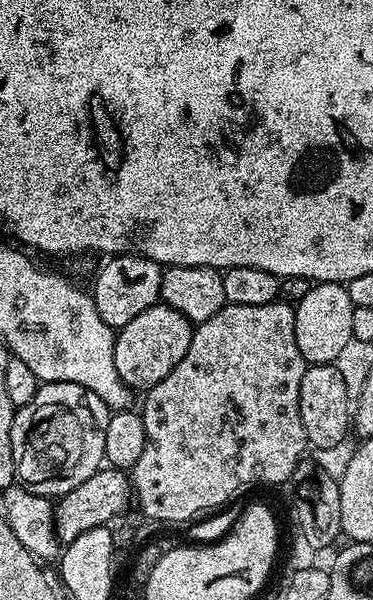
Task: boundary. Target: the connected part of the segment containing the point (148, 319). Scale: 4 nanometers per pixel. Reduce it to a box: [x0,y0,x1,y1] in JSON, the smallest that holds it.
[114,304,194,392]

